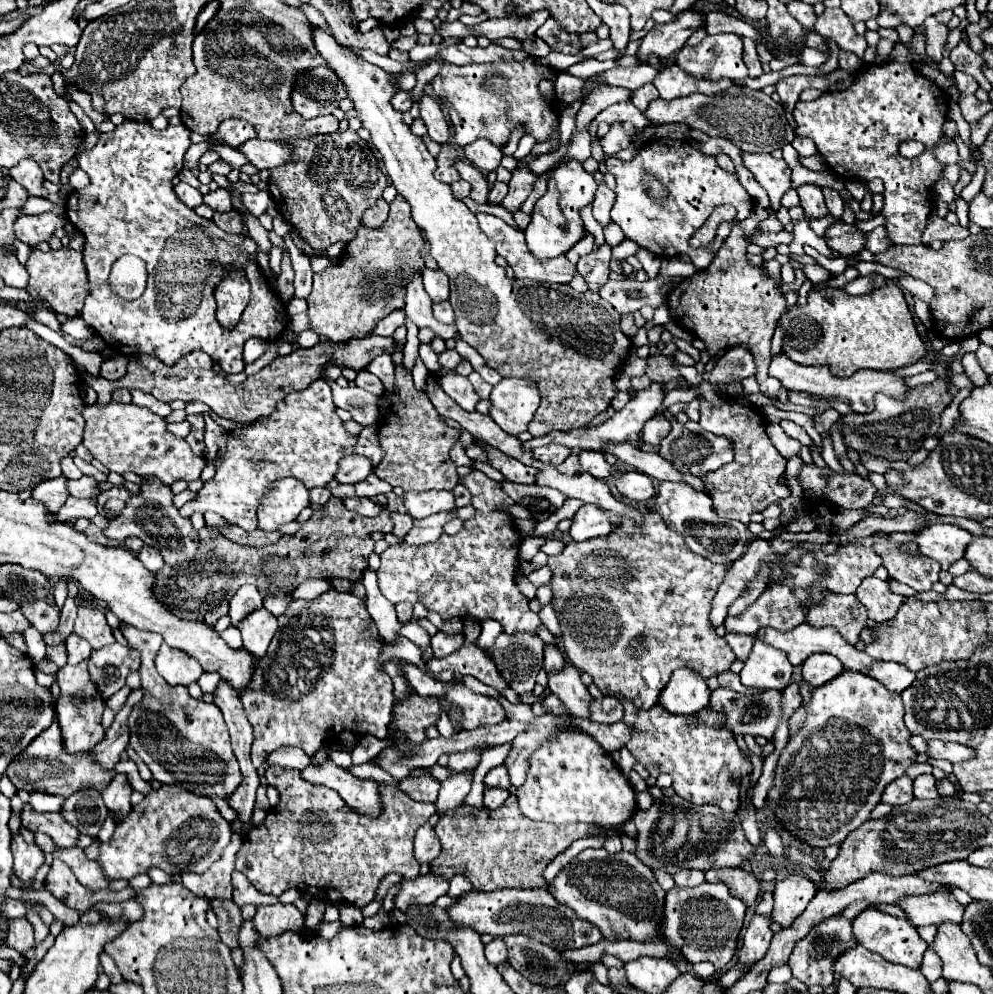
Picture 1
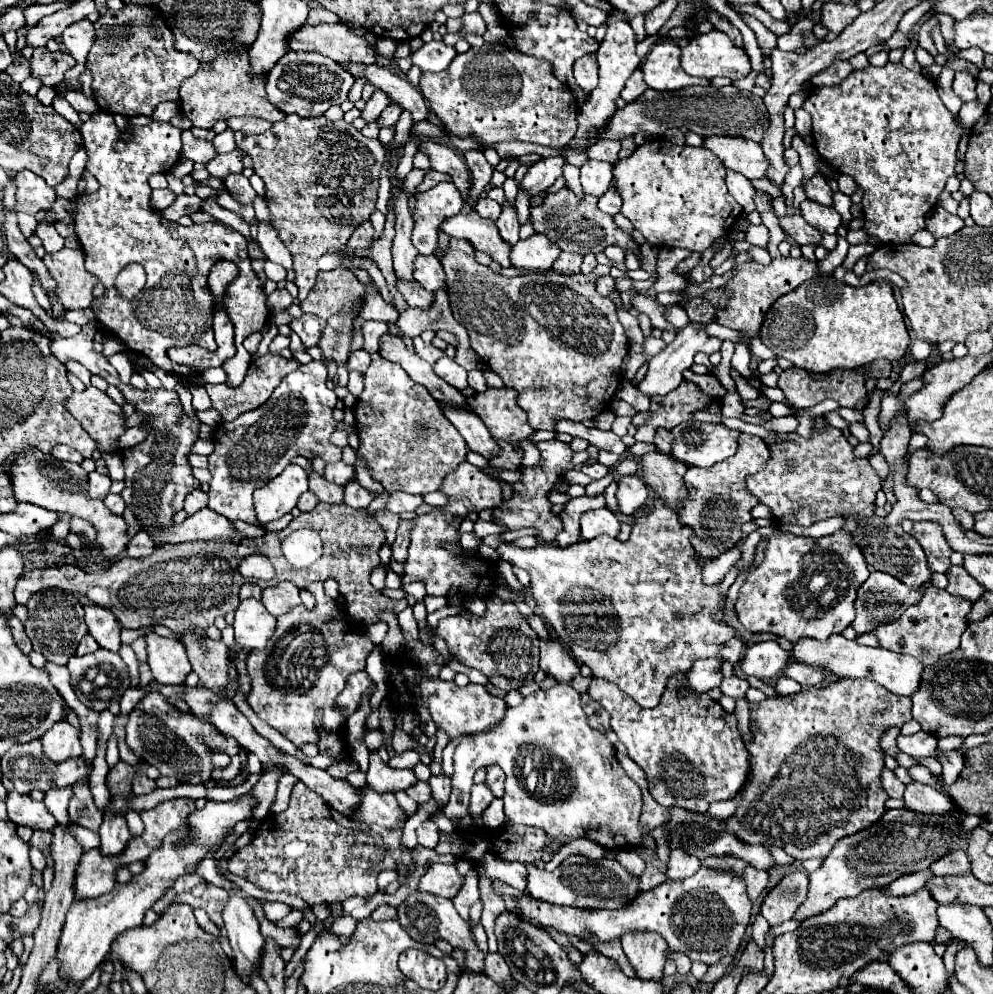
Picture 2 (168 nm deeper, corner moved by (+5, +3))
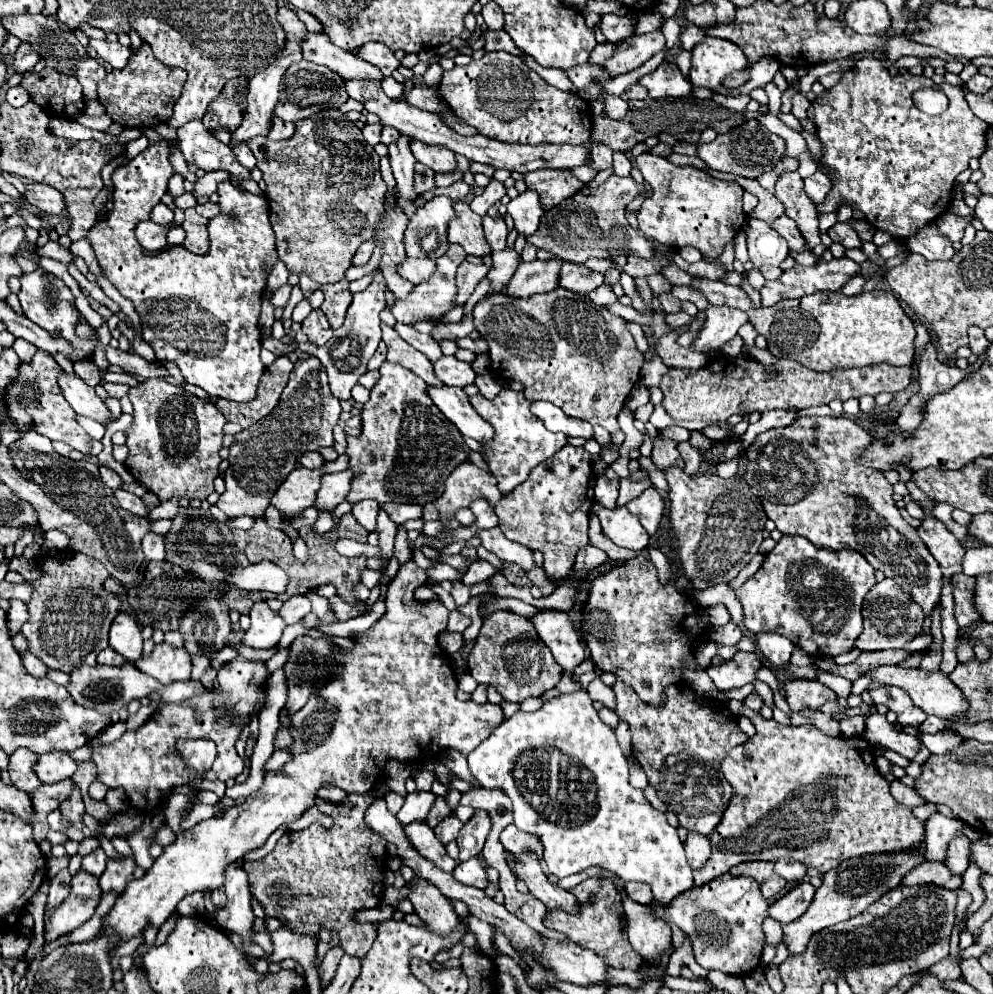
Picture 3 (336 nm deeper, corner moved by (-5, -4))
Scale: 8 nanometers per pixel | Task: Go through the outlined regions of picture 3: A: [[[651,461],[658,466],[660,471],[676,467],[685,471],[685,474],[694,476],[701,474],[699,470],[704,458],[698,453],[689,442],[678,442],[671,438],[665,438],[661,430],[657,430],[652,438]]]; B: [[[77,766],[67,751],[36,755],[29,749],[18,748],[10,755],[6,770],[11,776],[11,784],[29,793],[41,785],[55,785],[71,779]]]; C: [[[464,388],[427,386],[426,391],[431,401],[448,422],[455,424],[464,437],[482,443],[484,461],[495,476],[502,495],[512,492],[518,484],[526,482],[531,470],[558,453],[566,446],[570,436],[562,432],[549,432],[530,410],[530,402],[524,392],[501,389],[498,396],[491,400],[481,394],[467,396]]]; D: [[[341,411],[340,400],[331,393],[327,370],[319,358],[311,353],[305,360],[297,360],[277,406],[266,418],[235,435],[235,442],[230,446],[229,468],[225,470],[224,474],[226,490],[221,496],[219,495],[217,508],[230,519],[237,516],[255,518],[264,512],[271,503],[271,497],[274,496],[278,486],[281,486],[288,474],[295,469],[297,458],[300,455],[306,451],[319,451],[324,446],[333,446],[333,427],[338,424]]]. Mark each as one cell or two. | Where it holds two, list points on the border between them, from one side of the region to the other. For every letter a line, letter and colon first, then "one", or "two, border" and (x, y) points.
A: two, border (680, 443), (677, 449), (683, 461), (683, 469)
B: two, border (38, 755), (35, 759), (33, 771), (42, 784)
C: two, border (468, 397), (470, 405), (493, 430), (490, 438), (482, 443)
D: one

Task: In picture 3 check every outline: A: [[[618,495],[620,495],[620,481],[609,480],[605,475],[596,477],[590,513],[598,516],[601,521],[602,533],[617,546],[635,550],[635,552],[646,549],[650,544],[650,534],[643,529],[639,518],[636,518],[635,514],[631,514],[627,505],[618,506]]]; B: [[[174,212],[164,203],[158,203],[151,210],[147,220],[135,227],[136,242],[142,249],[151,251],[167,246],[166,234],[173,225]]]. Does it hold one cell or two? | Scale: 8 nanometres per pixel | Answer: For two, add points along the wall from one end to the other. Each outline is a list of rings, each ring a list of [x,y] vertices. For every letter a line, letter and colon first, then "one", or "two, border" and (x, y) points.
A: two, border (592, 502), (600, 504), (604, 508), (612, 509), (618, 507)
B: two, border (147, 219), (163, 225), (172, 224)

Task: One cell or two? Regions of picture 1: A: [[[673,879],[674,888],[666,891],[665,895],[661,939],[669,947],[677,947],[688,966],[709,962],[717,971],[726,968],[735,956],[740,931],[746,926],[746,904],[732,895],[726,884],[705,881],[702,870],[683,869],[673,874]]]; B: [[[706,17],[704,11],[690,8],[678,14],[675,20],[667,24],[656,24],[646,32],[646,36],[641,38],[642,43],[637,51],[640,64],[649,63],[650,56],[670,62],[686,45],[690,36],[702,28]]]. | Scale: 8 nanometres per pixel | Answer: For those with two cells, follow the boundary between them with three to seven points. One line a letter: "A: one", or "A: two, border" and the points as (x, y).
A: two, border (705, 881), (694, 886), (674, 885)
B: one

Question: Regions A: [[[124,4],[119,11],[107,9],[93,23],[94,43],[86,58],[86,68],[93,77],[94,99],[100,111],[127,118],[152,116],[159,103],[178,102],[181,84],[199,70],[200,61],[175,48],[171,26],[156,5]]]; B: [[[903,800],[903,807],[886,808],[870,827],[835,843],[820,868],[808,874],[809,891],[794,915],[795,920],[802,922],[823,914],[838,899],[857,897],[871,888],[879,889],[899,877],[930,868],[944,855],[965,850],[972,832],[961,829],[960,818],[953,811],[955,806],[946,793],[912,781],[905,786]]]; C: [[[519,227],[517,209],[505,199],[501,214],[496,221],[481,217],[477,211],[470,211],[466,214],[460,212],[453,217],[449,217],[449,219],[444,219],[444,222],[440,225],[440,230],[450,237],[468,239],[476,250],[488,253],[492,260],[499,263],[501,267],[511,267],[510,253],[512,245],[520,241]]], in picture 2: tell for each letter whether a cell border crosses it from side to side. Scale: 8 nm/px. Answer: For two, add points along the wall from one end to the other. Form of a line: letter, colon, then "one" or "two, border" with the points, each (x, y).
A: one
B: two, border (904, 806), (927, 813), (942, 814), (952, 811)
C: two, border (496, 221), (498, 233), (511, 245)

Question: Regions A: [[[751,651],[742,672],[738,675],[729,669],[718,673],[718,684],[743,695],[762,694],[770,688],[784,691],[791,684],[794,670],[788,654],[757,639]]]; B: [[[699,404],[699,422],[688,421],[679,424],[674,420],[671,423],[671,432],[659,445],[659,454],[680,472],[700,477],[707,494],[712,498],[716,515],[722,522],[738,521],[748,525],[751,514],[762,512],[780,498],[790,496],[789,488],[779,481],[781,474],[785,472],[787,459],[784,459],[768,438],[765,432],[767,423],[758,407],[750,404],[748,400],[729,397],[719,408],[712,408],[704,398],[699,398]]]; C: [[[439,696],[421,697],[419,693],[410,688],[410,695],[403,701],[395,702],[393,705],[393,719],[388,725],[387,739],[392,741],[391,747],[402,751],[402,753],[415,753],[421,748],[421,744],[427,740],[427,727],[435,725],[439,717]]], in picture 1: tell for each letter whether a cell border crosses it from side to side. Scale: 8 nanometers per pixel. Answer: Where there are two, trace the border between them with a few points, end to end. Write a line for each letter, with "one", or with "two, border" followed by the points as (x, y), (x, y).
A: two, border (739, 675), (739, 679), (744, 685), (765, 689)
B: two, border (699, 422), (704, 430), (727, 436), (732, 442), (734, 454), (730, 462), (699, 476)
C: one

